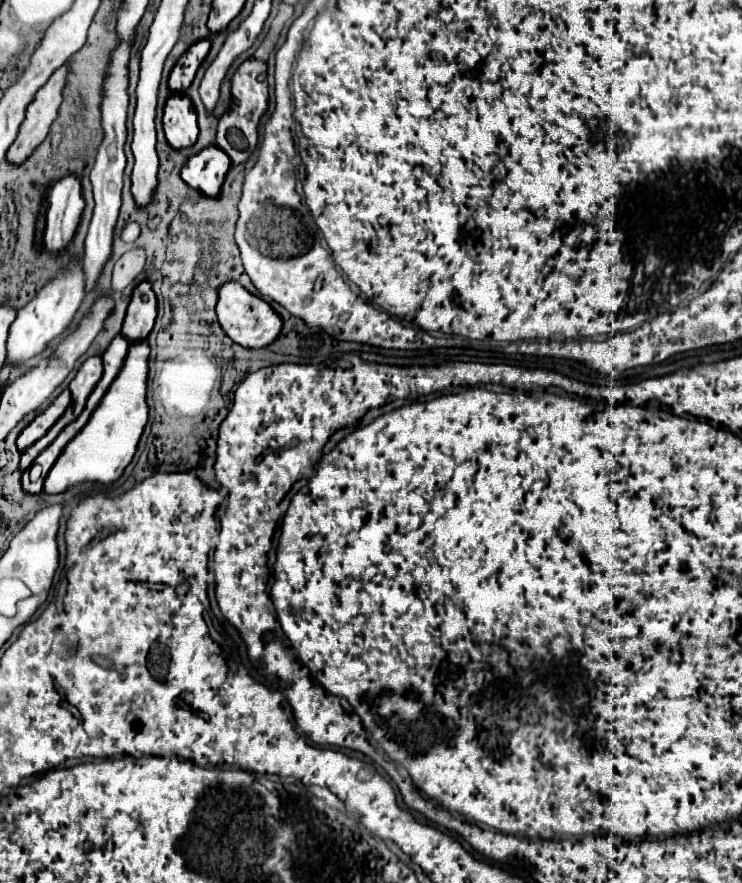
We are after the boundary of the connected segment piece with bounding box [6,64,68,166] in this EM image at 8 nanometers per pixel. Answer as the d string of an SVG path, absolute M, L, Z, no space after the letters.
M64 64L50 76L50 80L36 92L34 100L28 104L26 118L20 126L18 138L14 140L12 148L8 148L6 162L10 162L12 166L20 166L22 162L26 162L26 156L32 154L36 146L46 138L50 124L58 116L66 74L68 74L68 68Z

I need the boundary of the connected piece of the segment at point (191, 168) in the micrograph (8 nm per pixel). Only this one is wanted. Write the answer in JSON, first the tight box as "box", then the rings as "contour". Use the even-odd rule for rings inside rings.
{"box":[182,146,230,196],"contour":[[[208,146],[188,158],[182,168],[182,180],[206,196],[218,196],[230,164],[230,158],[218,146]]]}

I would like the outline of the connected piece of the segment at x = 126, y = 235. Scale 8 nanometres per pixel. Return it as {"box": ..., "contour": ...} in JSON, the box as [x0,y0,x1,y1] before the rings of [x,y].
{"box":[120,222,140,242],"contour":[[[128,222],[128,224],[122,228],[122,234],[120,234],[120,238],[122,238],[124,242],[134,242],[138,236],[140,236],[140,226],[138,226],[136,222]]]}

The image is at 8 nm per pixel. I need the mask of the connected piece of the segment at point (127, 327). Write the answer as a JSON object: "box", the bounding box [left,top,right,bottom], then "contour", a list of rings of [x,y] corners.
{"box":[122,280,156,342],"contour":[[[144,280],[132,292],[132,300],[128,304],[126,318],[122,324],[122,336],[126,336],[130,342],[146,338],[154,326],[154,318],[156,318],[156,296],[152,284]]]}

